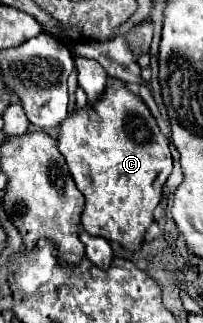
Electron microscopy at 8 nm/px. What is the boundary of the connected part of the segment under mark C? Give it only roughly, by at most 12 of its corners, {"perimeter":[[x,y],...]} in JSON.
{"perimeter":[[111,79],[61,123],[89,235],[137,251],[173,169]]}

